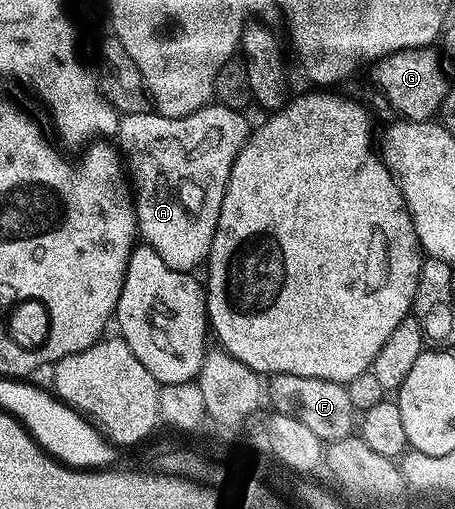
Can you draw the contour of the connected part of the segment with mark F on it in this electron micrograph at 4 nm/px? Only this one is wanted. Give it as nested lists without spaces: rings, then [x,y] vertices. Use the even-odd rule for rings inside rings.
[[[277,373],[269,381],[269,405],[279,416],[297,419],[297,423],[309,427],[309,431],[313,431],[313,435],[317,435],[324,443],[345,439],[352,436],[357,429],[357,410],[353,407],[349,391],[342,381]]]

